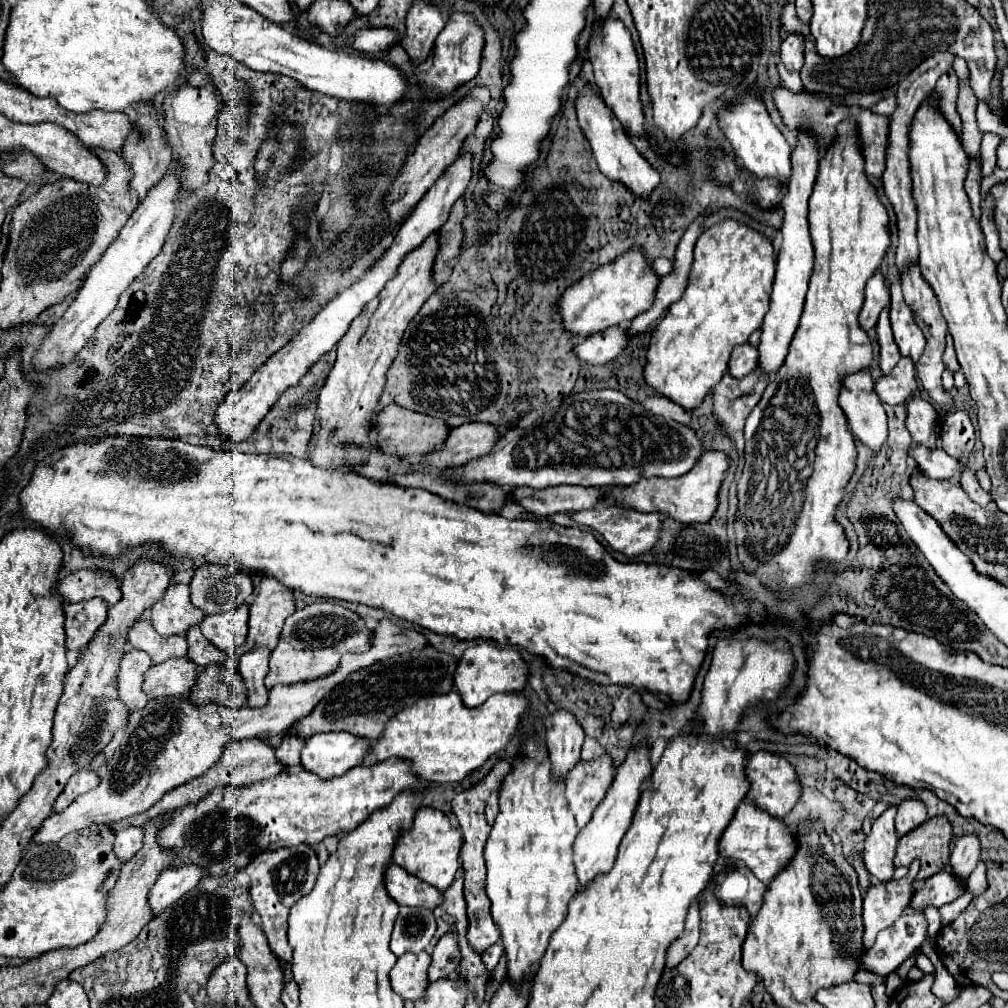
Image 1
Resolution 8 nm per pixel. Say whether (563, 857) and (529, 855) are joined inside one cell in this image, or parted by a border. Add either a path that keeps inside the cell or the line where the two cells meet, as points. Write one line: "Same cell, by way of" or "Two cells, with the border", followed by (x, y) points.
Same cell, by way of (563, 863)

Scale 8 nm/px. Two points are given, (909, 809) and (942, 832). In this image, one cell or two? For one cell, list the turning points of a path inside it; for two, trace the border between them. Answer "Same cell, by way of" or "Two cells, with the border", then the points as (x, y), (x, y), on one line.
Two cells, with the border (900, 837), (905, 836), (905, 834), (912, 832), (914, 829), (917, 829), (917, 826), (923, 824), (925, 820), (928, 820), (928, 818)

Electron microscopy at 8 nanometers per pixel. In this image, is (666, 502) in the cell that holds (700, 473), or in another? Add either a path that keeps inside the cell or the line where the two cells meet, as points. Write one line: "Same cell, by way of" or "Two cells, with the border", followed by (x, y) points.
Same cell, by way of (678, 501), (669, 499)

